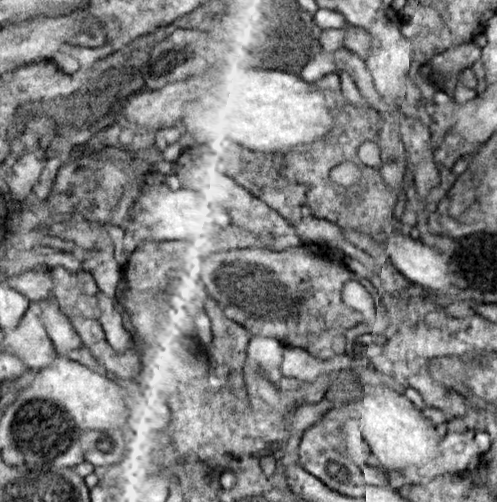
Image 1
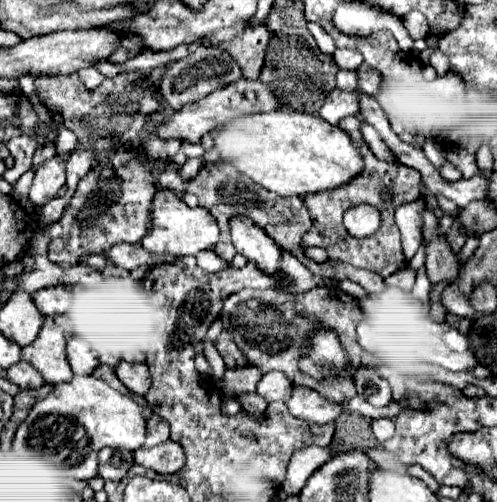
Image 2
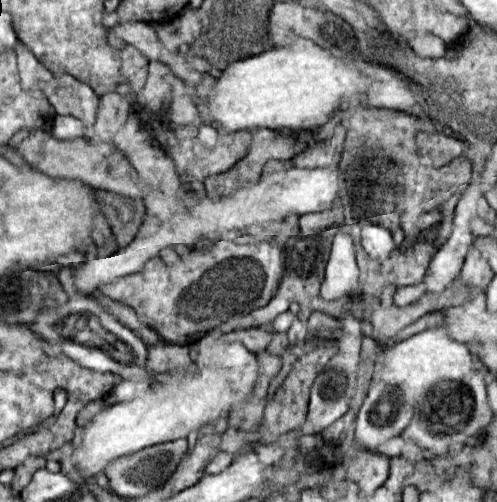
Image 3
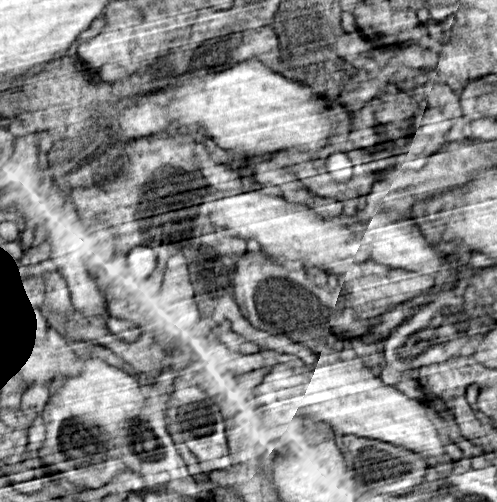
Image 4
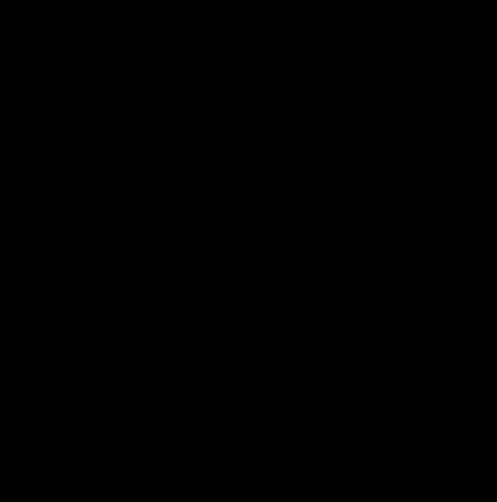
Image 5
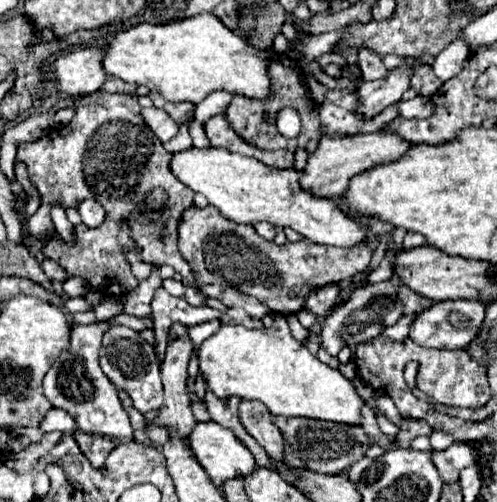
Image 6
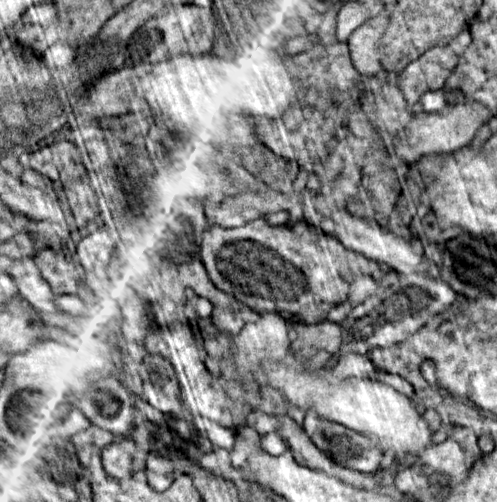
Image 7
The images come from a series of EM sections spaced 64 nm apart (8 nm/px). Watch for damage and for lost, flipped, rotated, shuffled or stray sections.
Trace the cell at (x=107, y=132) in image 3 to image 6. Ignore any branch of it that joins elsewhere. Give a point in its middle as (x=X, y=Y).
(x=372, y=64)

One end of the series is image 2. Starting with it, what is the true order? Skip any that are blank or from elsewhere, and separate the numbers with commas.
2, 1, 7, 3, 4, 6

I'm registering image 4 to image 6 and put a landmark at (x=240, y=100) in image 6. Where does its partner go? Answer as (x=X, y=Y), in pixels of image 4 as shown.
(x=292, y=147)

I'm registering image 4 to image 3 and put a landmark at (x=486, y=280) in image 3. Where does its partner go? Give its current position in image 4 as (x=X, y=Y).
(x=47, y=315)

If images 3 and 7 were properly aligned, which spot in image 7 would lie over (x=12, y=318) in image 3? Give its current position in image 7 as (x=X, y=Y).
(x=471, y=288)

